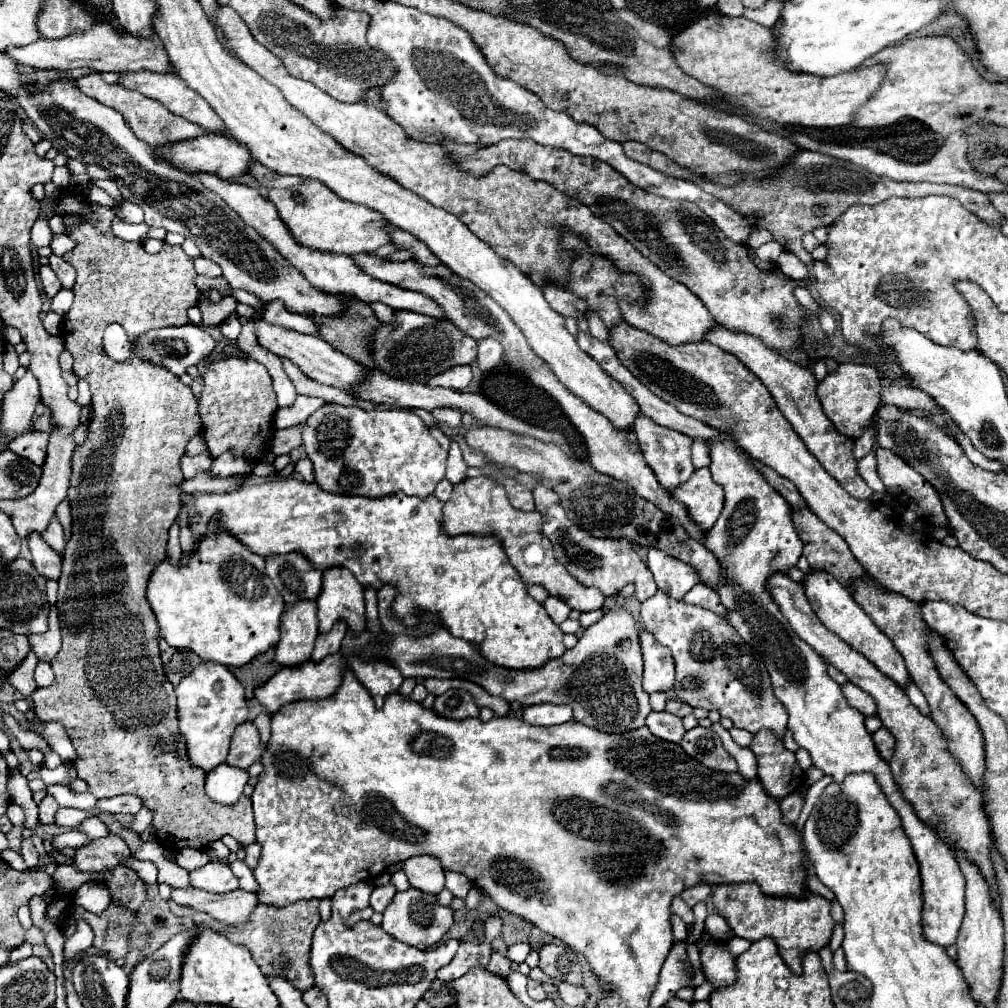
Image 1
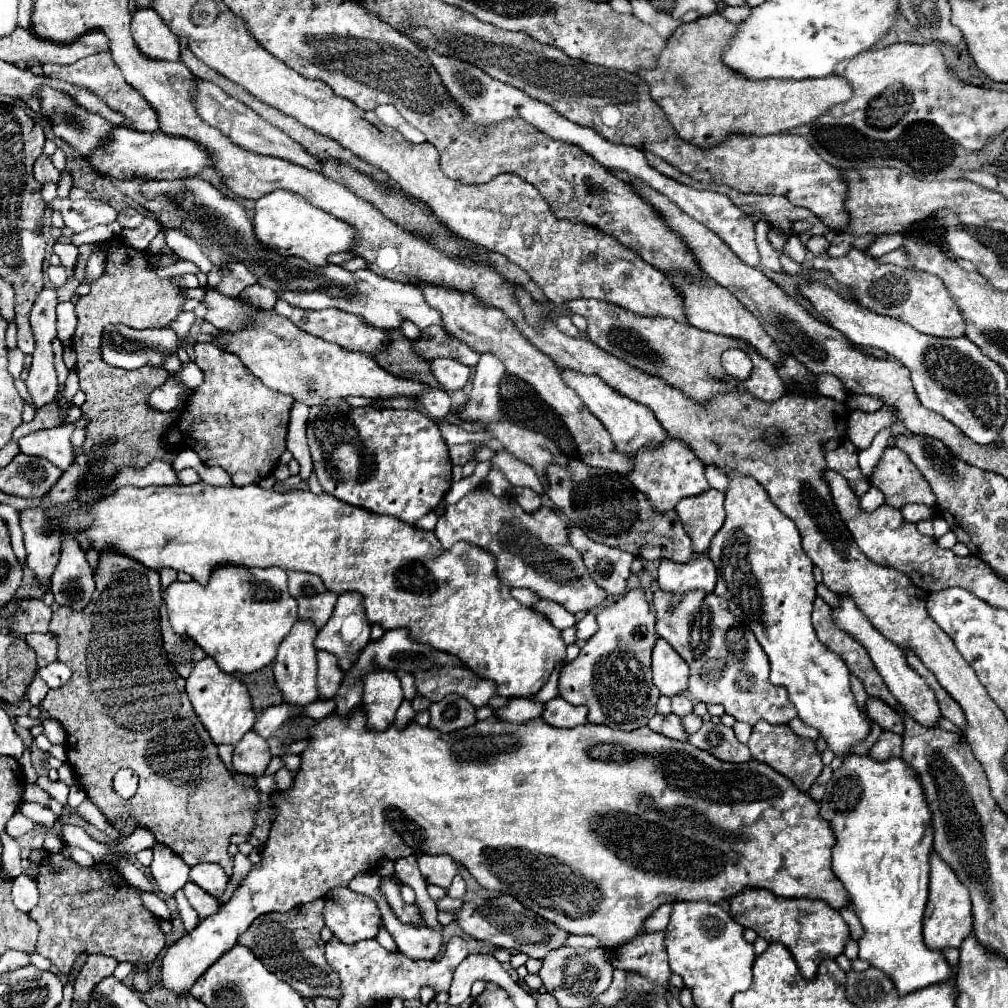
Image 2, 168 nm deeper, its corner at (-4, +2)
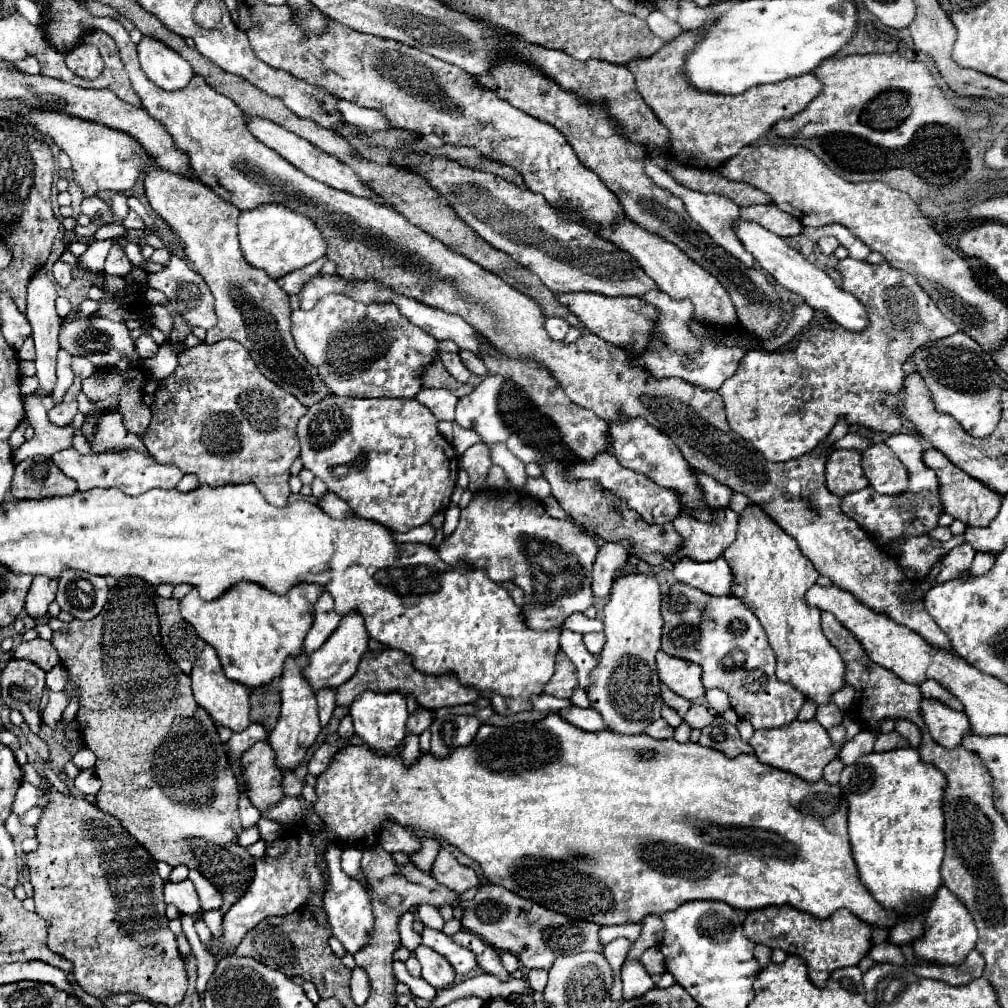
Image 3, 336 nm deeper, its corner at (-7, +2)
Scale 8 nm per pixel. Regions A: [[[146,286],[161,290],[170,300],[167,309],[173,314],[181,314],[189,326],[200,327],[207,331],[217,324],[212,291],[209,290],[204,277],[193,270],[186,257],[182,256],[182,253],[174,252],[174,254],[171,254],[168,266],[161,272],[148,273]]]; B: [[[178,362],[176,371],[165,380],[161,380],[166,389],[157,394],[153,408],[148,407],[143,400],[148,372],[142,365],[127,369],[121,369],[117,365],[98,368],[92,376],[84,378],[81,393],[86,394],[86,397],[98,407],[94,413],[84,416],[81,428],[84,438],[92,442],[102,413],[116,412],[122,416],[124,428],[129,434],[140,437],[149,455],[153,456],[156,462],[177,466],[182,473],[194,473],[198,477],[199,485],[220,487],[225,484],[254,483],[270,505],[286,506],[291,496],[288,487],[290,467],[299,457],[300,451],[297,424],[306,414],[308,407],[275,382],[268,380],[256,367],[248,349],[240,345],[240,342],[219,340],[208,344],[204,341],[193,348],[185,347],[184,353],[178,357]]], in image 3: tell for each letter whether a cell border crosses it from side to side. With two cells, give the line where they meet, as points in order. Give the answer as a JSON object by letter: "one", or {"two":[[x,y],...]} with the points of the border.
{"A":"one","B":{"two":[[152,408],[151,419],[141,437]]}}

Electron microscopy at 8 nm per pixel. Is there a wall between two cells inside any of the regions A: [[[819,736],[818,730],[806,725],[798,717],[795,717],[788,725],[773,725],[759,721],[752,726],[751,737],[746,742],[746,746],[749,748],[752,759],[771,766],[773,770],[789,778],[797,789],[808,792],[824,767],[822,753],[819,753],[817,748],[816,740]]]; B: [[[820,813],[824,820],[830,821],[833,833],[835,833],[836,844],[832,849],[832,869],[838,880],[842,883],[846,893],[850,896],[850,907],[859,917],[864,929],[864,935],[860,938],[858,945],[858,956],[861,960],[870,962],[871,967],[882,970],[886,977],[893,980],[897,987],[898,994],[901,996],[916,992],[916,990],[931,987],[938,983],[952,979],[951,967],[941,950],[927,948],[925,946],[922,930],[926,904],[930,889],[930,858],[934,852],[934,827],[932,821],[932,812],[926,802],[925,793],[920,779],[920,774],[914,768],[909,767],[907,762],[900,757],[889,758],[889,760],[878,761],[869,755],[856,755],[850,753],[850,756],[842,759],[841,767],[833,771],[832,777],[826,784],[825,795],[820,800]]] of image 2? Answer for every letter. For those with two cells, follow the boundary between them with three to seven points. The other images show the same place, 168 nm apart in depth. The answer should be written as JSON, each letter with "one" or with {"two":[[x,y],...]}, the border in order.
{"A":{"two":[[788,724],[799,735],[815,741]]},"B":"one"}

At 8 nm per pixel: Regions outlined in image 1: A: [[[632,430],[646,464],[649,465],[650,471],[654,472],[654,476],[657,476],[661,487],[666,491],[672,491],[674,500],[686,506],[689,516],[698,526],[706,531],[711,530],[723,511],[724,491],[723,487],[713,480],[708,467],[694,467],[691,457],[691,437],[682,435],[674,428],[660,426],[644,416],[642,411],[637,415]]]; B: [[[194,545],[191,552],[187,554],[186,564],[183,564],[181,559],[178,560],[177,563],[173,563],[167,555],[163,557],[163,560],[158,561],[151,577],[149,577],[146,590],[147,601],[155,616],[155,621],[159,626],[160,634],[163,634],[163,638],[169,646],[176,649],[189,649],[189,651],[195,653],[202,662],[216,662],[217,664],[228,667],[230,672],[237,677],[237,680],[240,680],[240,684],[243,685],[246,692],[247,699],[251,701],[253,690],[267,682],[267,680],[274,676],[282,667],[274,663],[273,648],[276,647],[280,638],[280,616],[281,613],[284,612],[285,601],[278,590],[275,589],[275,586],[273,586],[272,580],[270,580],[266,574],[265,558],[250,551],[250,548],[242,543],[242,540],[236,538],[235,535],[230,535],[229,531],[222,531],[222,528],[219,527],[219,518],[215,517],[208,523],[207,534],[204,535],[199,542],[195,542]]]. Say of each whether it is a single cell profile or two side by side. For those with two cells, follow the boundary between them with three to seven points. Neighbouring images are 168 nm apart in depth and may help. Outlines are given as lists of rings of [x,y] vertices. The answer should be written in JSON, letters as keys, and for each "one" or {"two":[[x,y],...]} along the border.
{"A":{"two":[[696,468],[683,483],[672,491]]},"B":{"two":[[272,648],[261,652],[243,665],[231,666],[229,668]]}}

